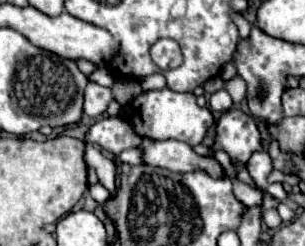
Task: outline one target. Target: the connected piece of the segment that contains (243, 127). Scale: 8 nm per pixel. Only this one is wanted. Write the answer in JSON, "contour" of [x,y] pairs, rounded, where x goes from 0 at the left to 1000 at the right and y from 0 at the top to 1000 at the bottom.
{"contour":[[[777,435],[738,451],[705,500],[705,565],[692,606],[738,614],[777,703],[836,614],[862,606],[836,484]]]}

